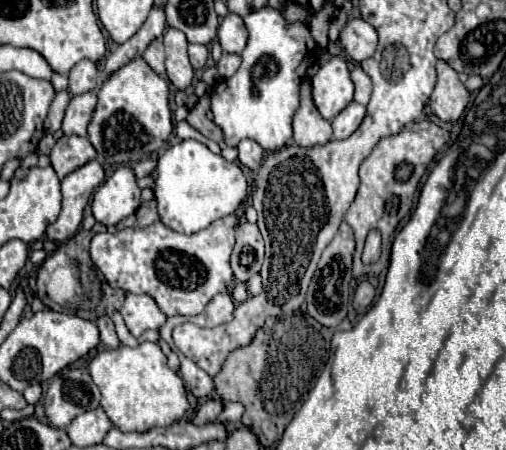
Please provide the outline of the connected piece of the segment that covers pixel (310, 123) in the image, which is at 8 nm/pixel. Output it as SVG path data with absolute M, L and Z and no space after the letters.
M303 81L301 85L301 105L293 117L293 141L305 149L315 145L325 145L333 139L331 123L325 121L313 99L311 99L311 87L309 81Z

